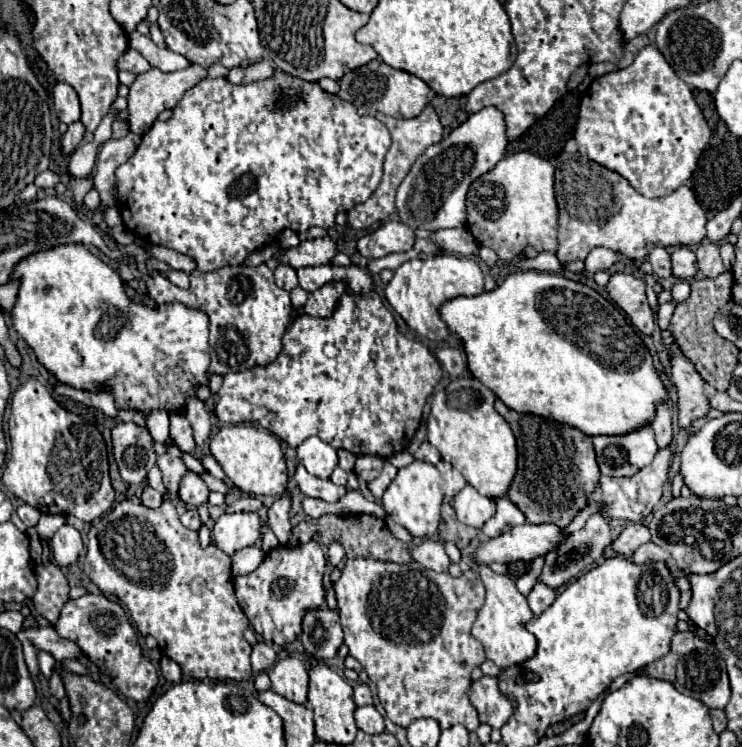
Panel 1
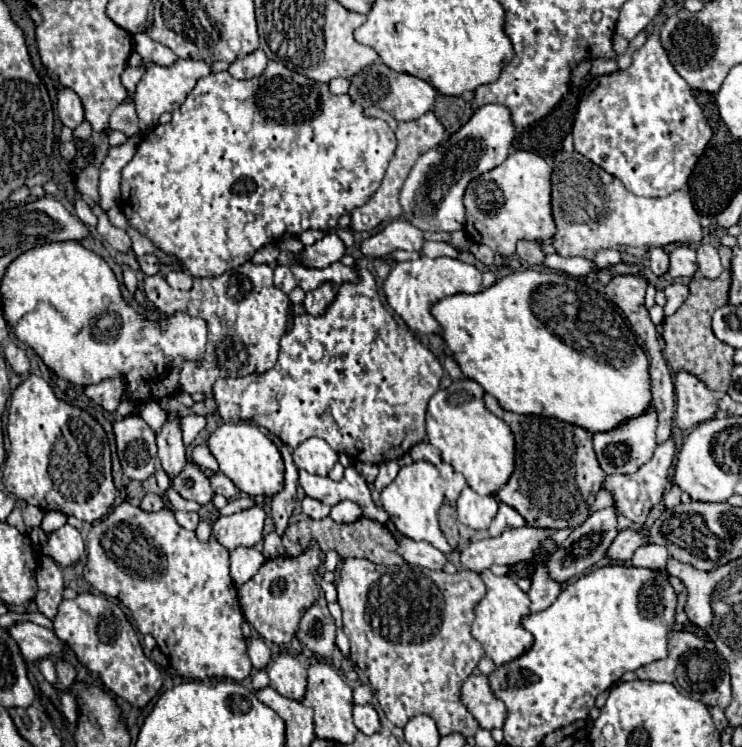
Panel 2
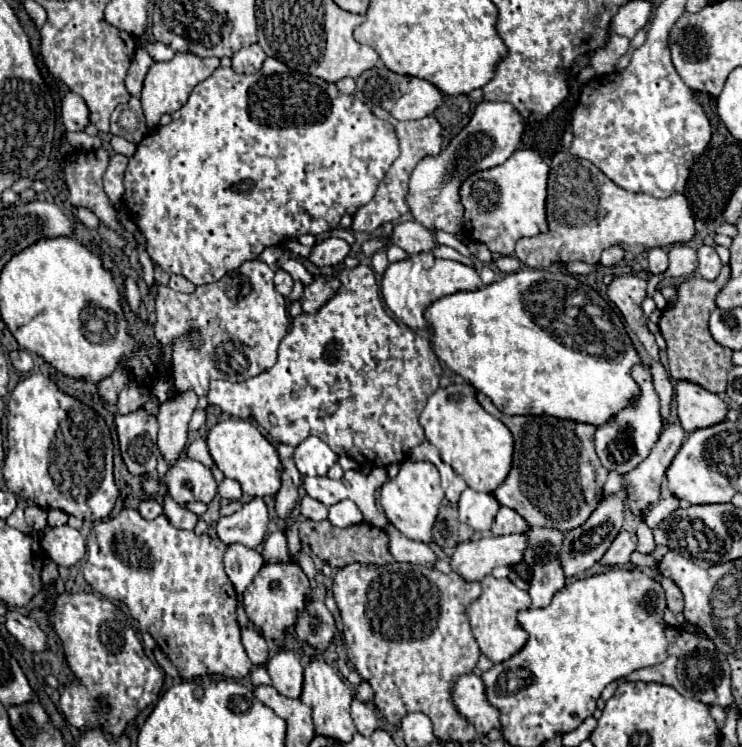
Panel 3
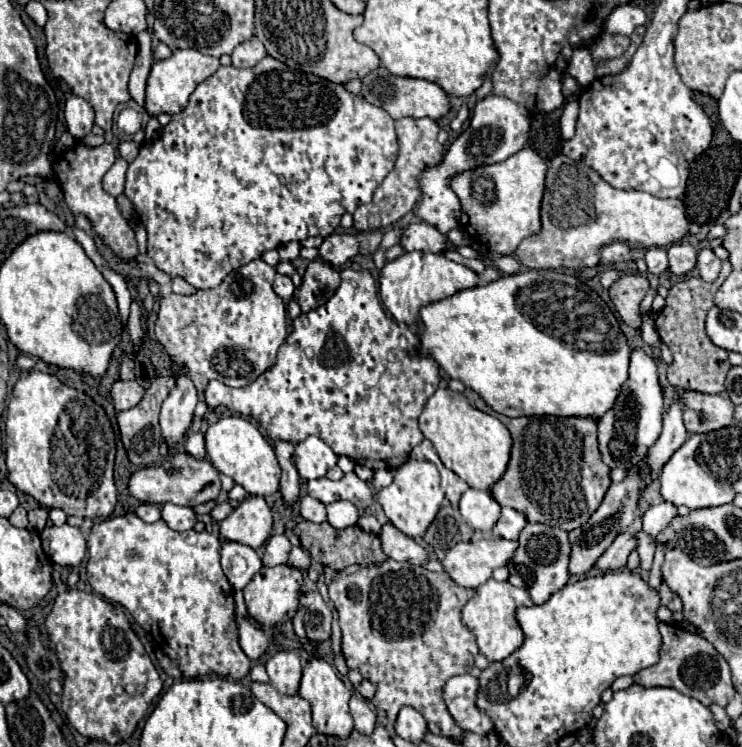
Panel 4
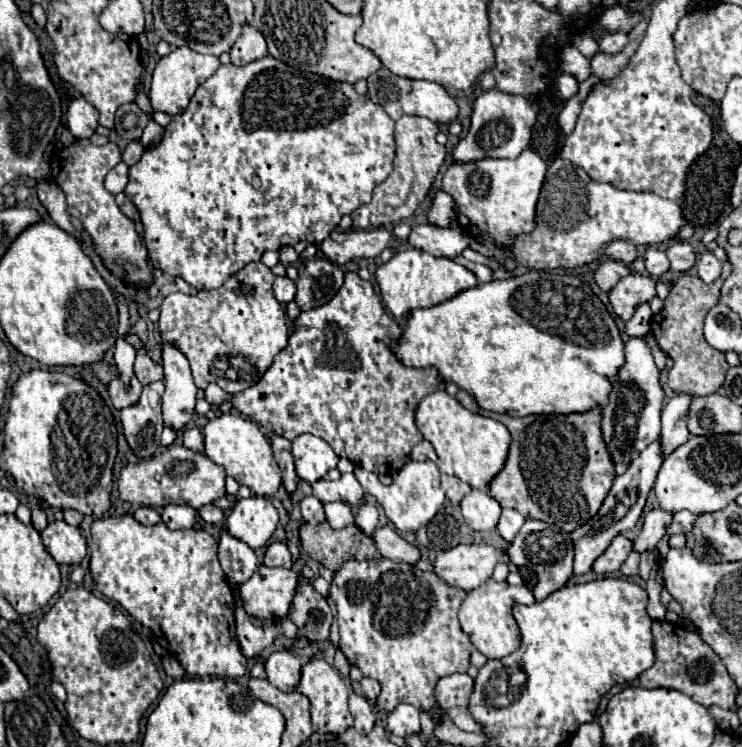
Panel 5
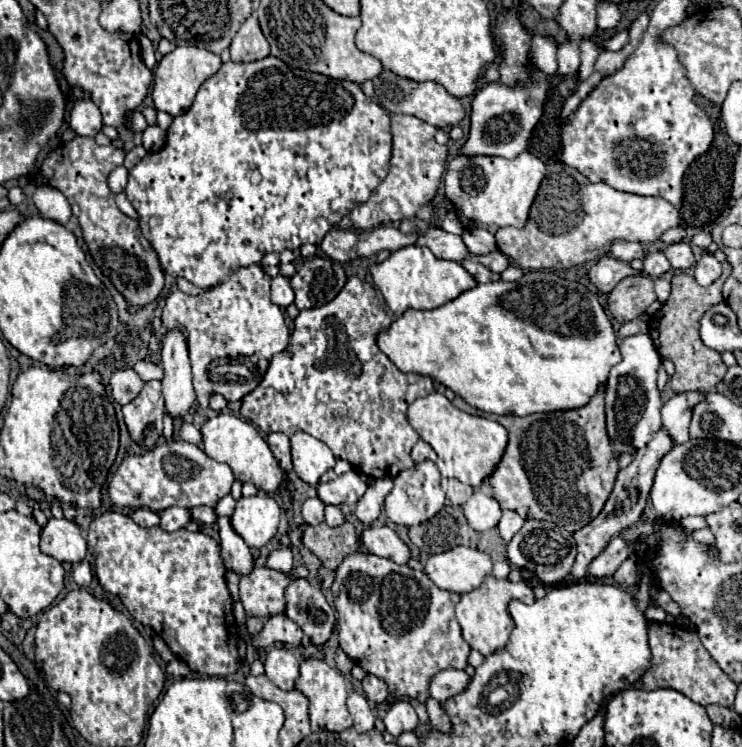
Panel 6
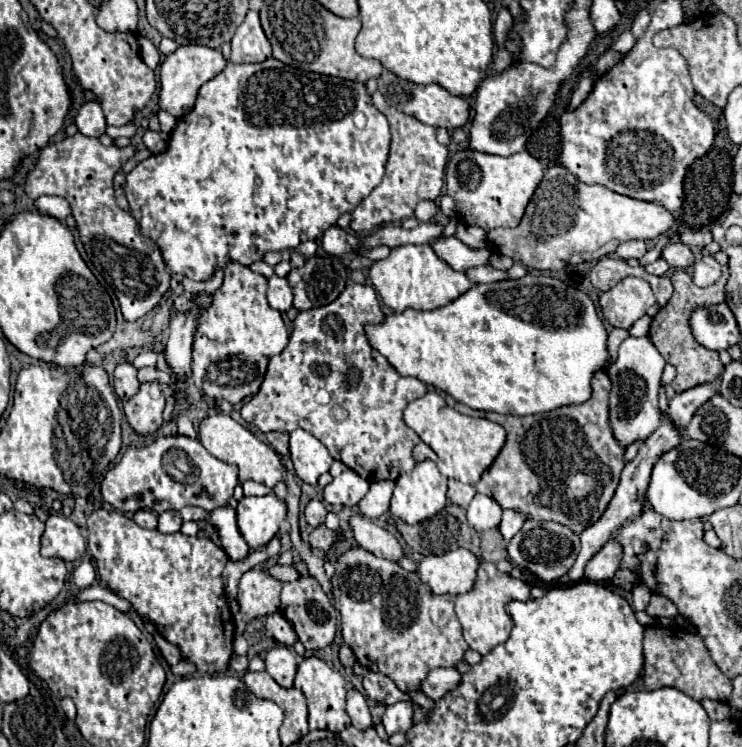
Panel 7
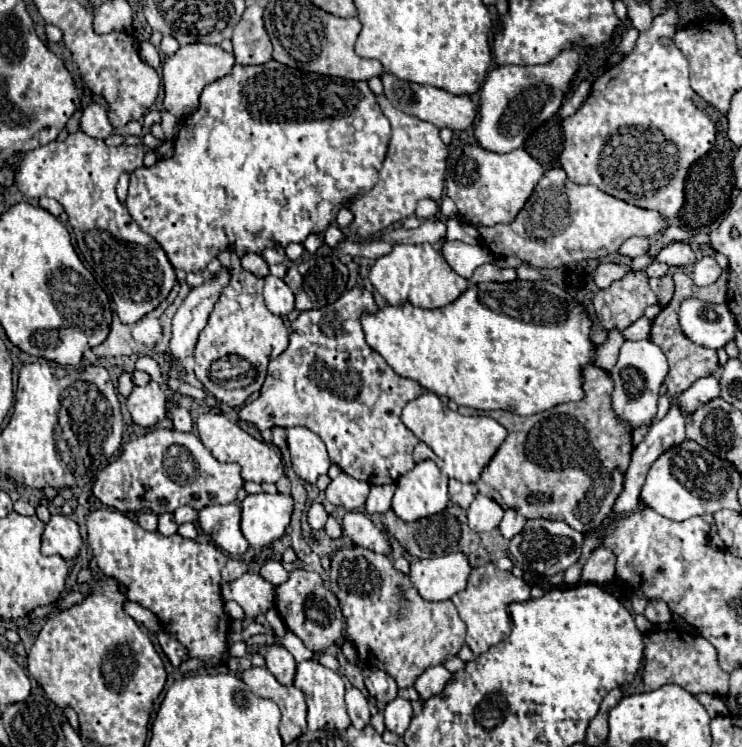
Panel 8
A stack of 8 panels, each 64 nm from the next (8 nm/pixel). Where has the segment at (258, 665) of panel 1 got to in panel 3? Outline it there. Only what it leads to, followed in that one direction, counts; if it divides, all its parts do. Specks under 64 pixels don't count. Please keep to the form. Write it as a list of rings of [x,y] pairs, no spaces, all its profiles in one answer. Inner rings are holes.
[[[242,628],[242,644],[252,662],[264,662],[268,658],[268,646],[264,636],[258,630]]]

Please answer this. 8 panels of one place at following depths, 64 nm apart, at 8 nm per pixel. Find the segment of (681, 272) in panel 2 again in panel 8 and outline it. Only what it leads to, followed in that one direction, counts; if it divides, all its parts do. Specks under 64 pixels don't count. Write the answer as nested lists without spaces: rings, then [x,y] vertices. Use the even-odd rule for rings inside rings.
[[[672,242],[660,250],[656,256],[658,262],[664,262],[668,266],[692,266],[696,262],[696,256],[686,242]]]

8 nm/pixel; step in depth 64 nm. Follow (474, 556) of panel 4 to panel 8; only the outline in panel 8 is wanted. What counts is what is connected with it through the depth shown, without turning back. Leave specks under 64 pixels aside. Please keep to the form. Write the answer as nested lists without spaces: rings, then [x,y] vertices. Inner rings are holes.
[[[448,554],[440,558],[416,560],[410,564],[408,578],[424,600],[450,600],[466,588],[470,564],[464,554]]]

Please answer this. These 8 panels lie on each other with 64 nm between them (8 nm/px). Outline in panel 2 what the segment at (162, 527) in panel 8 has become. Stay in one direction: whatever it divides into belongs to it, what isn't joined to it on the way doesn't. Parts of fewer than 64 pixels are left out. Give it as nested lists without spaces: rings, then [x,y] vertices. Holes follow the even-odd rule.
[[[174,512],[174,516],[176,516],[176,522],[182,526],[182,528],[186,528],[186,530],[196,530],[196,526],[198,526],[198,514],[196,512]]]

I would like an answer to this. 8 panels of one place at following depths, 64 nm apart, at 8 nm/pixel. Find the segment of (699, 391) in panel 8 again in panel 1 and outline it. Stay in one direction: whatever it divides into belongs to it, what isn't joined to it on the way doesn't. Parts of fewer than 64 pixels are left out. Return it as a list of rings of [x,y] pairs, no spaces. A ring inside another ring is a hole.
[[[666,446],[666,448],[660,448],[656,452],[656,458],[652,460],[650,466],[642,468],[634,476],[628,476],[628,478],[602,476],[600,478],[600,484],[598,484],[596,492],[592,494],[592,500],[590,502],[600,502],[600,504],[604,502],[606,504],[604,512],[606,512],[608,518],[622,518],[622,520],[630,520],[634,524],[640,524],[654,510],[654,506],[662,498],[662,488],[664,488],[664,484],[668,480],[670,458],[672,458],[672,450],[670,450],[670,446]]]

